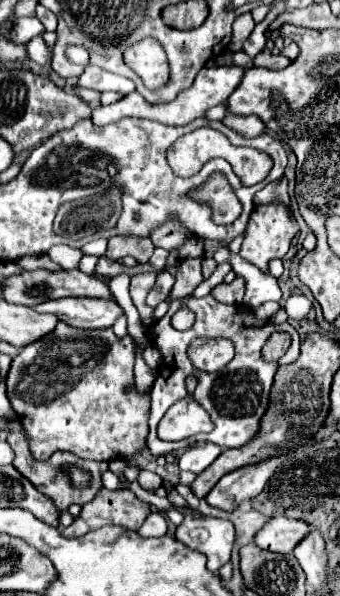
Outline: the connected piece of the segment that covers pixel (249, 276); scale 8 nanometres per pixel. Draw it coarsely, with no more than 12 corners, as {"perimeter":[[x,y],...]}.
{"perimeter":[[221,250],[213,256],[229,262],[246,281],[243,302],[256,308],[282,297],[277,279],[257,266]]}

